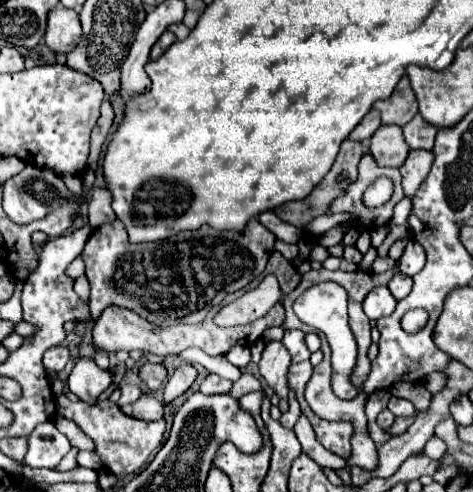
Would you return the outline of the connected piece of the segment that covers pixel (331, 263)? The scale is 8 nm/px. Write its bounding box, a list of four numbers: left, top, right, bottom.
[322,256,356,272]

